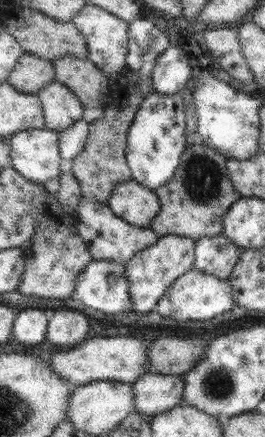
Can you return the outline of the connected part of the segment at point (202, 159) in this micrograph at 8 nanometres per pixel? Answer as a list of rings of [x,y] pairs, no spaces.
[[[192,140],[181,154],[177,170],[170,180],[154,190],[160,200],[160,211],[149,228],[163,235],[186,236],[194,241],[219,235],[223,228],[223,215],[241,196],[227,176],[227,157],[198,141]]]

